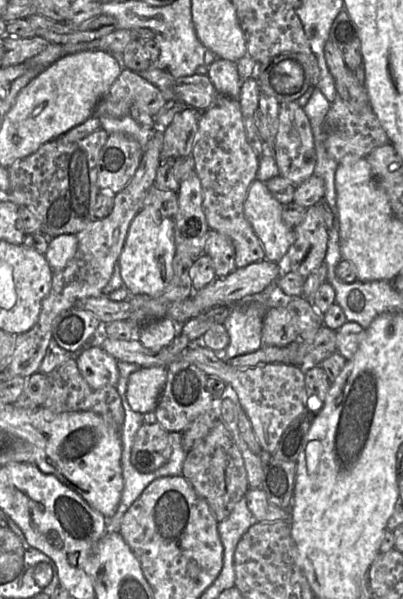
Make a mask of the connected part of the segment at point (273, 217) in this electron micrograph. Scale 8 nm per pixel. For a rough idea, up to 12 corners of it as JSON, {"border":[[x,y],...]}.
{"border":[[255,179],[244,215],[264,249],[283,264],[294,230],[282,204]]}

